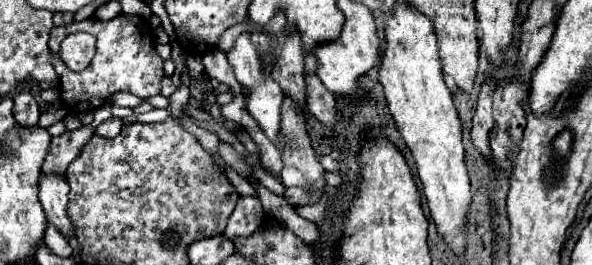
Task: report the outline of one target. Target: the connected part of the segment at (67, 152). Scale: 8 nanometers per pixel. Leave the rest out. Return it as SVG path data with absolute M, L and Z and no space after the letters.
M106 104L104 108L96 110L96 118L92 120L92 124L82 126L74 132L64 132L58 138L52 138L50 142L50 152L48 158L42 166L42 174L54 174L54 176L64 176L68 164L80 154L80 148L94 136L94 130L100 122L108 120L112 116L112 106Z

